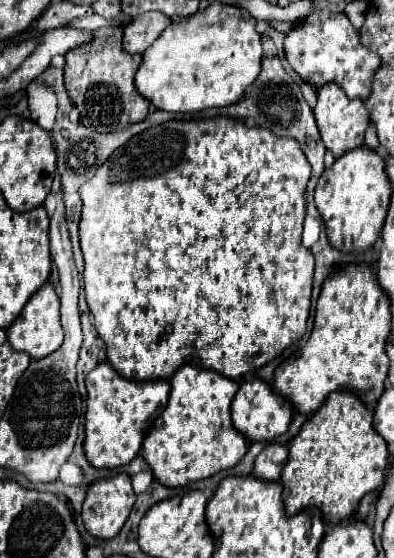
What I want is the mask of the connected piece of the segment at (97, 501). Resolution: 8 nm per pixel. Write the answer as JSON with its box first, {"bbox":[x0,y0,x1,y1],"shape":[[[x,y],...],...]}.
{"bbox":[82,474,136,540],"shape":[[[118,474],[108,480],[98,480],[88,488],[88,496],[82,508],[82,520],[86,530],[100,540],[114,538],[124,526],[136,494],[128,474]]]}

